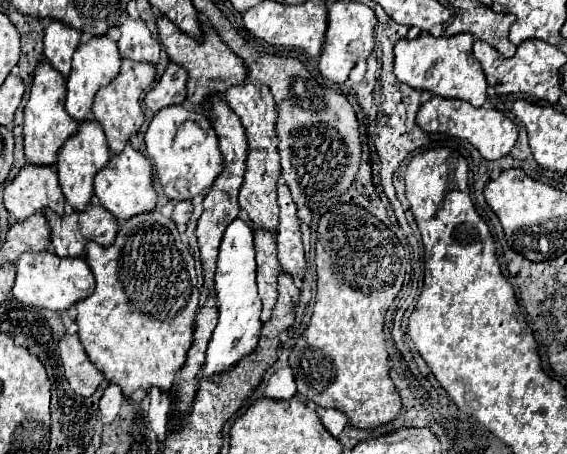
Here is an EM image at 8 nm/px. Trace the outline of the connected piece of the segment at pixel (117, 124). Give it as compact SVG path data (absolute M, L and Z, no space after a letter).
M123 59L121 73L117 75L117 79L113 79L111 85L103 87L97 93L95 103L93 103L93 117L103 127L107 143L109 143L109 151L113 155L123 151L123 147L131 141L131 137L141 129L141 125L145 121L145 113L141 109L141 99L143 99L145 91L151 89L153 81L155 81L155 67L153 65L131 63L131 59Z

